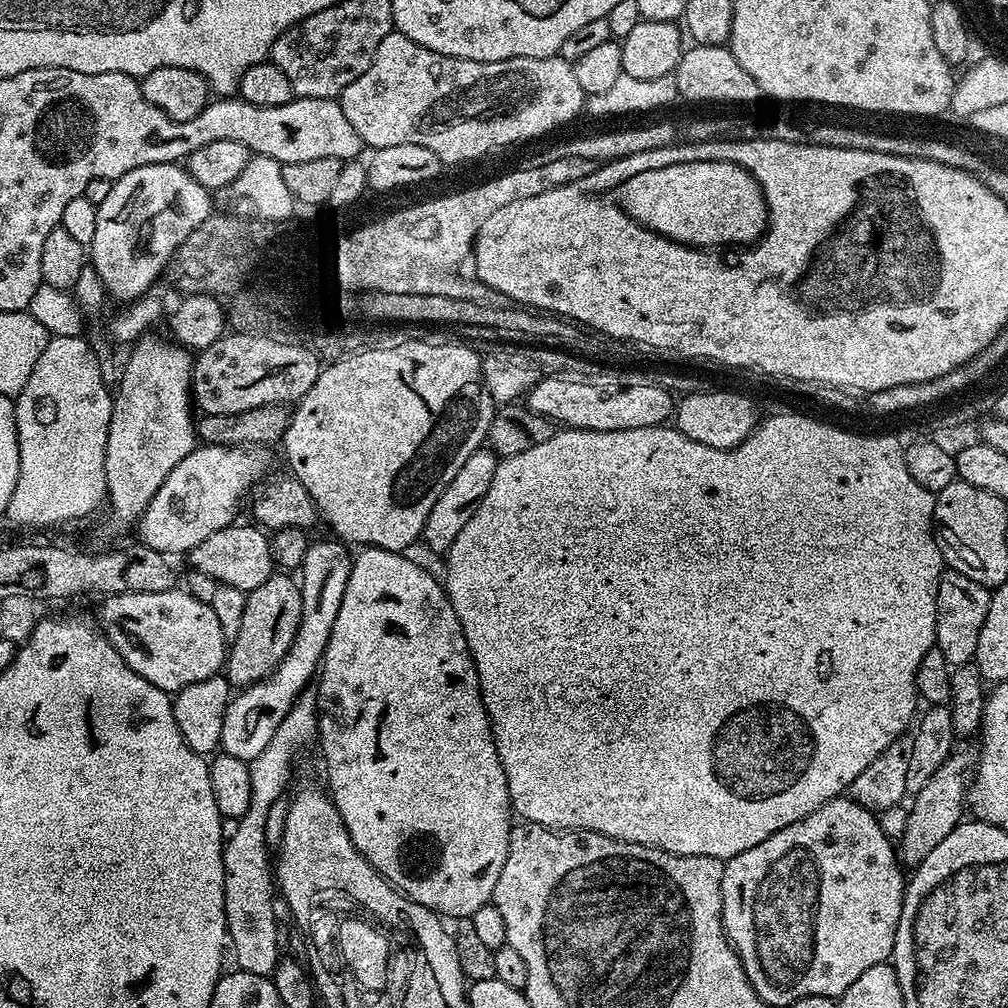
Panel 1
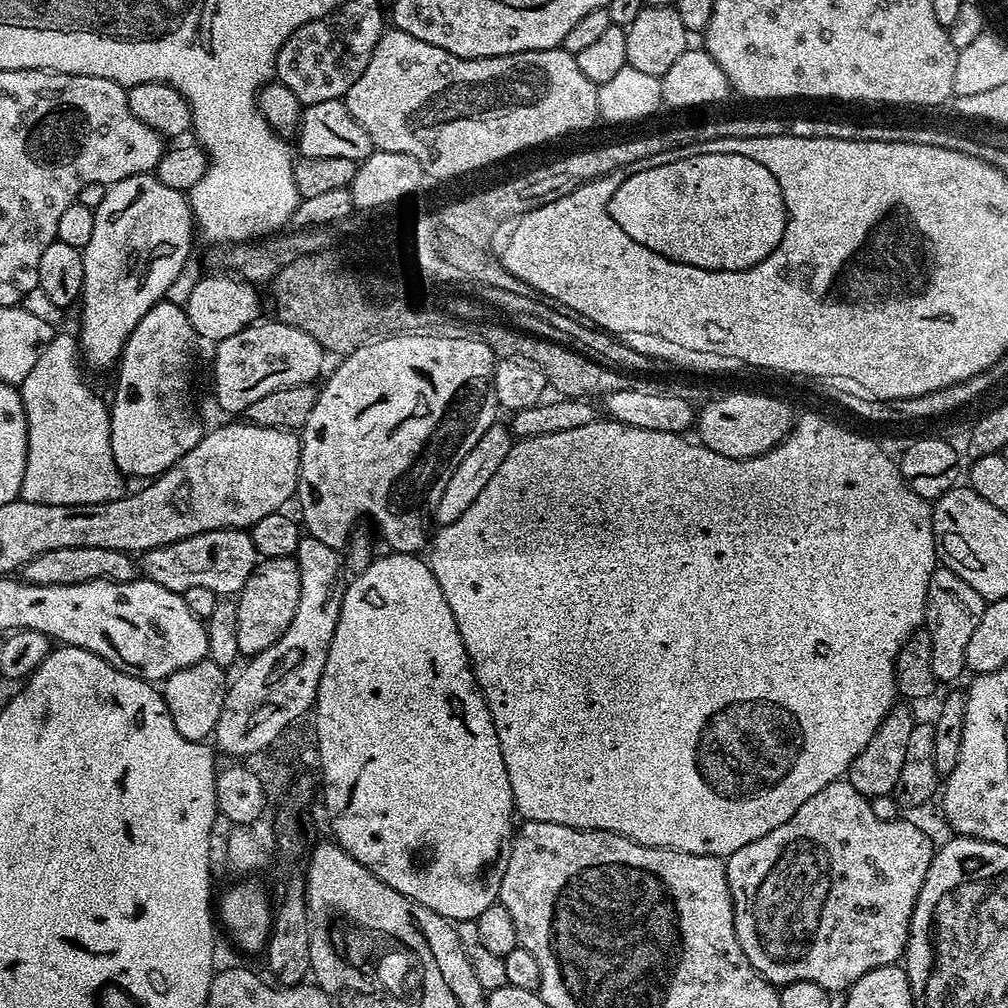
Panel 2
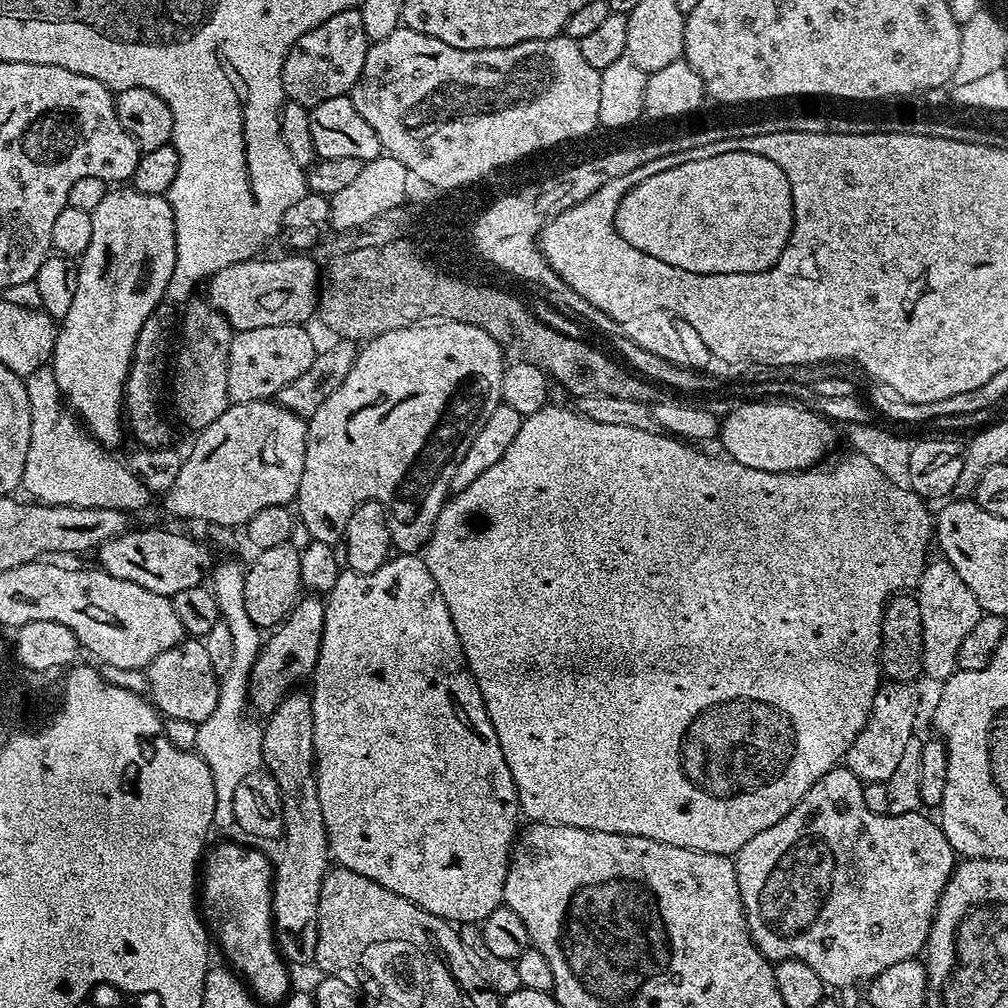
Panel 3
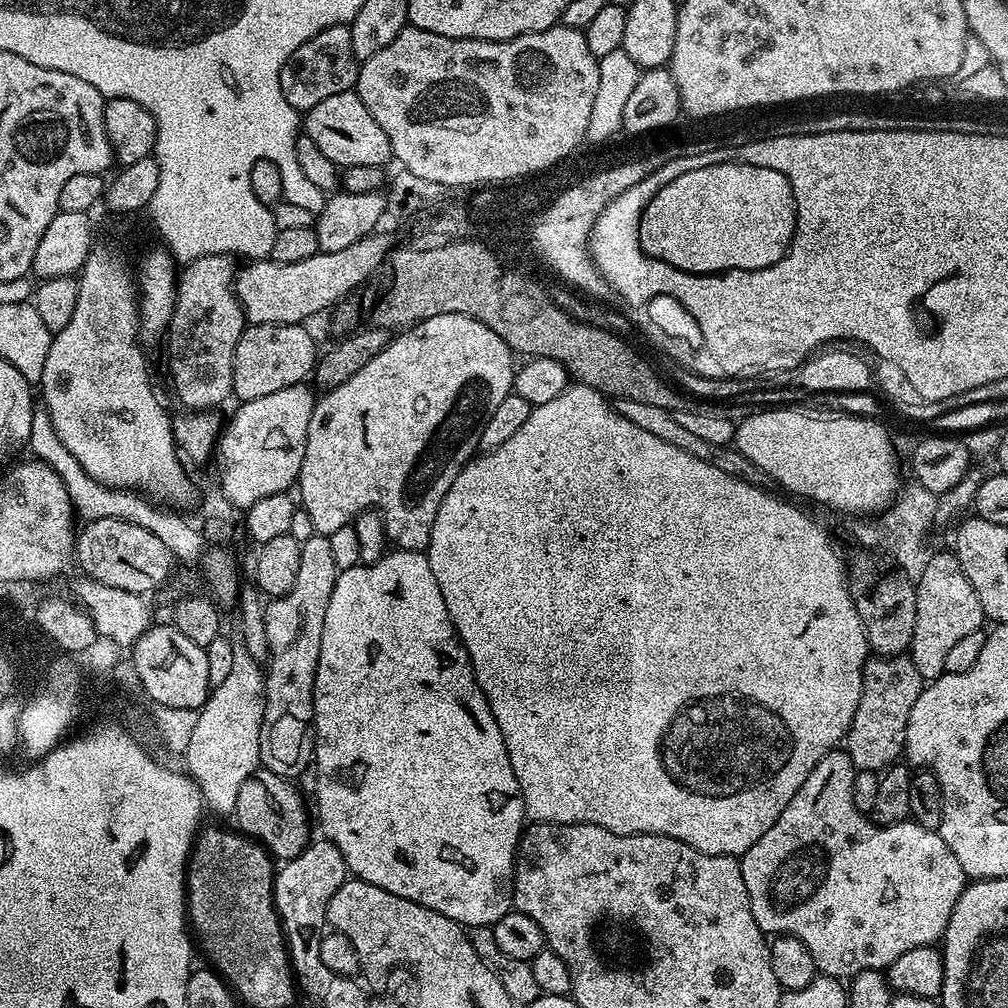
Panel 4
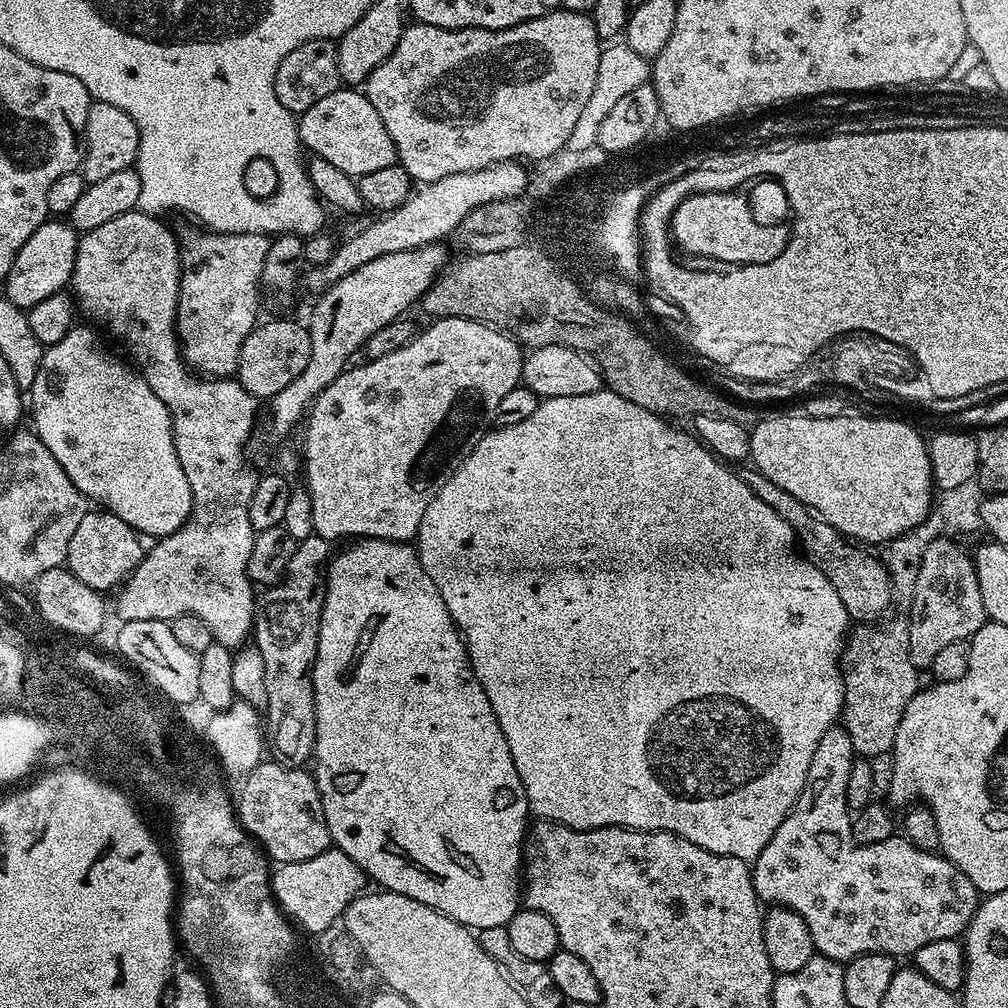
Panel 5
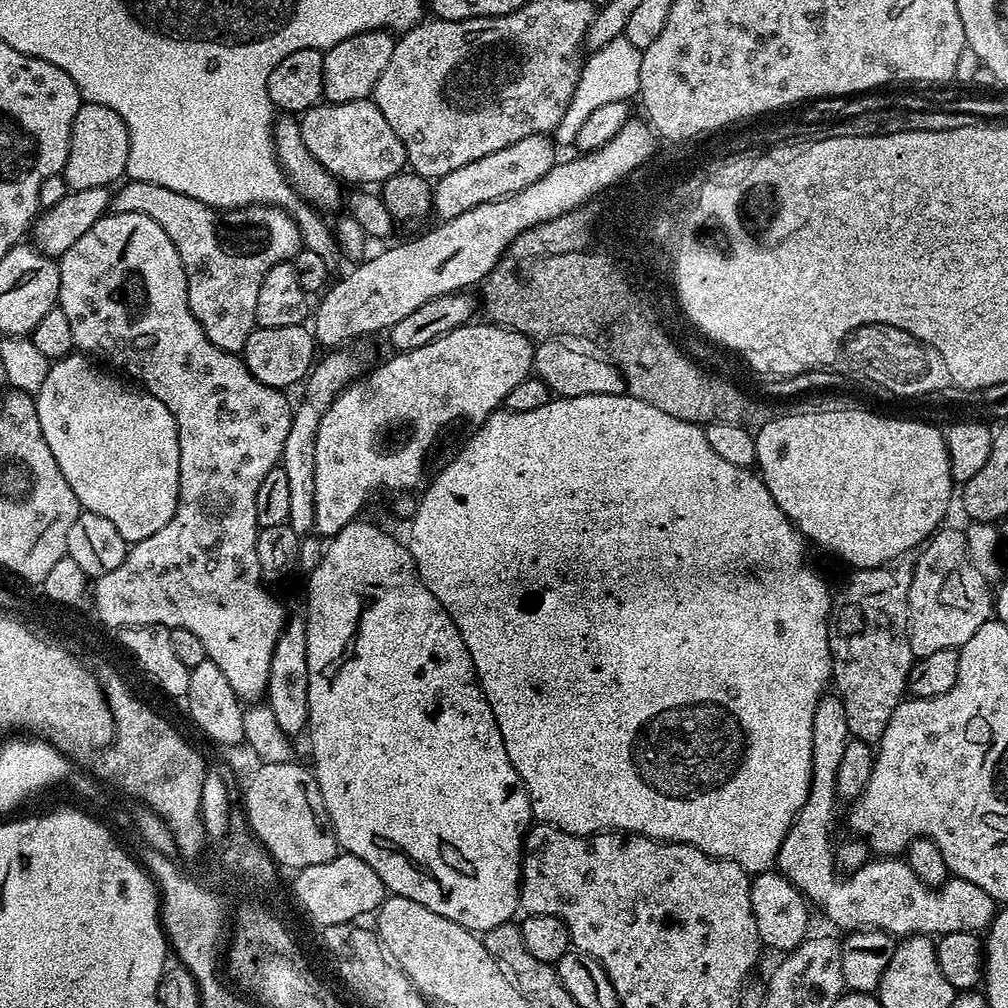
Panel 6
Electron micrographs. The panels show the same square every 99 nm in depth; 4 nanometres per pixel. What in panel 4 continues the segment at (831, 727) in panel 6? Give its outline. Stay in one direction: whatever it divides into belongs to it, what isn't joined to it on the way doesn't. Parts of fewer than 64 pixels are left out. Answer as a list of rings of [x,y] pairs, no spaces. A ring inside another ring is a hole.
[[[847,751],[827,752],[818,762],[818,766],[810,770],[798,794],[790,798],[786,810],[778,814],[778,822],[774,822],[774,826],[770,826],[770,830],[766,830],[766,834],[762,834],[762,838],[758,838],[758,842],[754,842],[754,846],[750,846],[750,850],[746,850],[743,856],[739,857],[742,882],[746,882],[746,894],[750,898],[750,910],[754,914],[754,922],[758,922],[760,929],[772,938],[797,936],[806,946],[806,950],[810,950],[810,958],[814,958],[817,973],[837,978],[851,978],[862,970],[887,970],[894,962],[894,958],[902,958],[906,950],[914,950],[927,944],[935,945],[943,937],[950,922],[950,914],[954,914],[954,906],[966,887],[962,866],[958,866],[958,858],[954,858],[950,846],[946,846],[937,829],[916,824],[911,818],[897,824],[881,826],[872,823],[865,813],[858,810],[858,806],[854,806],[852,791],[857,771]]]

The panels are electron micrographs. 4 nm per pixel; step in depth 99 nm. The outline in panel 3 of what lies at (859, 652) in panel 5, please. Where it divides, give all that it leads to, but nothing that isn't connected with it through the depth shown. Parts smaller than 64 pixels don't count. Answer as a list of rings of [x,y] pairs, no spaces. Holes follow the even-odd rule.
[[[881,683],[880,689],[874,694],[872,712],[868,721],[848,747],[843,763],[864,784],[870,782],[886,782],[906,750],[906,742],[914,738],[912,732],[916,728],[916,692],[911,683]]]

